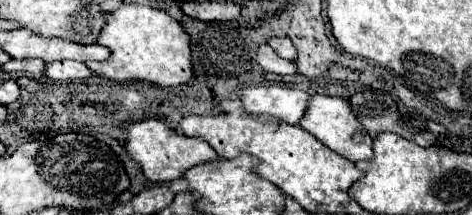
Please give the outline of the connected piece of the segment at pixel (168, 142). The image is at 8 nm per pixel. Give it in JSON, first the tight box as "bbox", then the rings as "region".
{"bbox":[124,119,218,183],"region":[[[144,119],[144,121],[132,123],[128,127],[128,137],[126,137],[124,147],[130,159],[142,169],[144,177],[152,183],[174,181],[182,175],[182,171],[186,171],[186,167],[218,159],[218,155],[210,149],[210,145],[204,139],[192,139],[192,137],[178,135],[174,129],[166,127],[158,119]]]}

